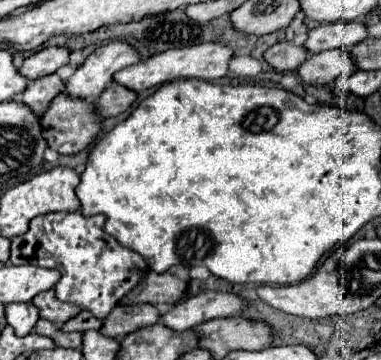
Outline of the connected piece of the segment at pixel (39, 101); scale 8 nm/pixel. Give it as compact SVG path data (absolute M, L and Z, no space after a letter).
M58 74L52 76L44 76L40 80L34 80L28 84L28 90L24 92L24 96L18 96L18 100L22 100L26 106L32 108L34 114L42 116L50 102L64 90L64 80Z

